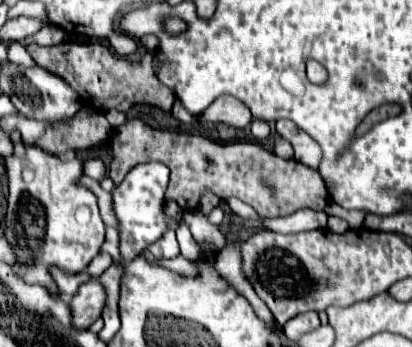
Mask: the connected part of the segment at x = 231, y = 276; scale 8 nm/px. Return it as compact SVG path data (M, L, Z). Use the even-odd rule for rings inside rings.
M232 239L232 243L216 257L216 263L214 267L218 269L218 275L222 275L222 279L228 281L230 287L234 287L238 291L238 295L242 295L250 305L252 309L256 311L256 315L264 321L264 325L274 331L278 329L276 327L276 319L274 315L270 313L270 309L266 307L266 303L256 295L256 291L250 287L248 279L242 275L242 259L240 259L240 251L238 251L238 239Z

